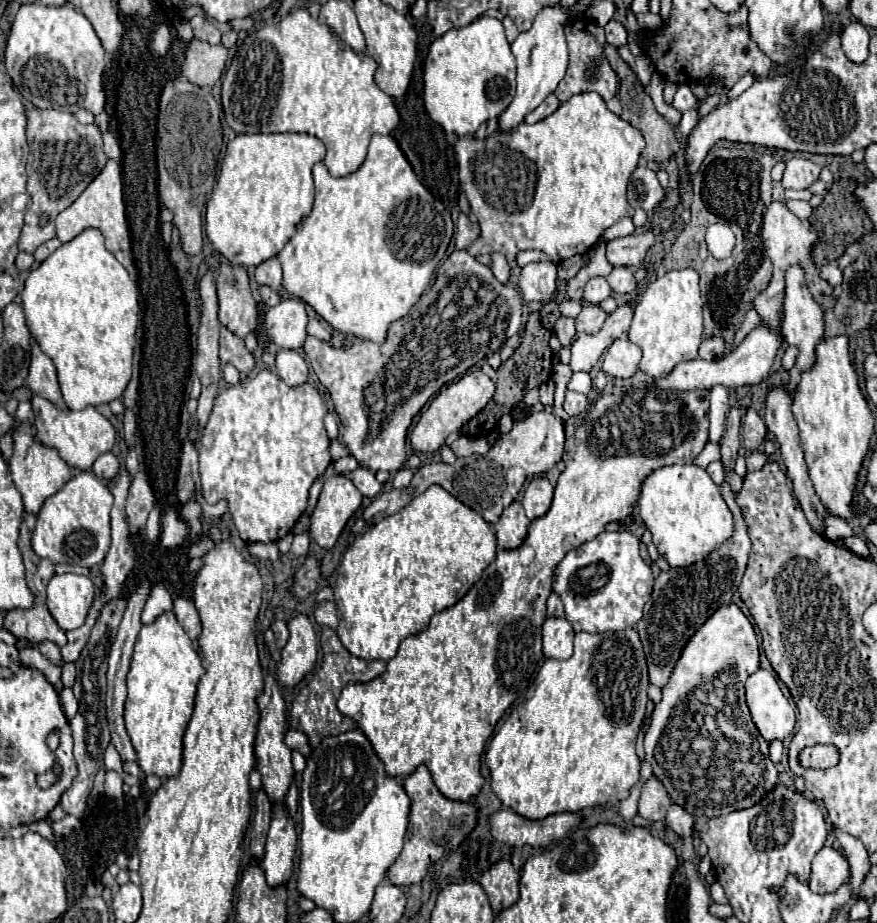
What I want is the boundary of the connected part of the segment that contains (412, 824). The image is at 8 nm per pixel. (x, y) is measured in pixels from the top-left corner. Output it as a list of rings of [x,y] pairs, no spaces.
[[[419,765],[403,781],[403,787],[411,799],[409,827],[407,827],[407,835],[405,835],[405,847],[403,847],[401,855],[397,857],[397,861],[387,871],[387,881],[393,885],[399,885],[399,887],[419,883],[427,875],[425,865],[429,869],[435,861],[439,861],[445,855],[447,849],[453,851],[467,837],[467,833],[471,833],[471,829],[475,827],[475,819],[477,819],[477,809],[473,807],[473,803],[449,801],[439,793],[439,789],[435,787],[431,773],[425,765]]]

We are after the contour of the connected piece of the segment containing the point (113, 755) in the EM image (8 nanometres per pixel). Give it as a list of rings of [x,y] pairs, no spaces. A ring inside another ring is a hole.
[[[109,745],[105,749],[105,769],[113,769],[113,771],[121,771],[121,757],[115,751],[113,745]]]

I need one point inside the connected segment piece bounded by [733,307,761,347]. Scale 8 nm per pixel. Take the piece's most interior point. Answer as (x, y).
(752, 320)

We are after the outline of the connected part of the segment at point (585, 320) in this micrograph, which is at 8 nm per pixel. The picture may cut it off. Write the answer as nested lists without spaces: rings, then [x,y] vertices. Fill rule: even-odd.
[[[583,305],[583,311],[575,319],[577,333],[597,333],[605,323],[605,311],[599,305]]]

